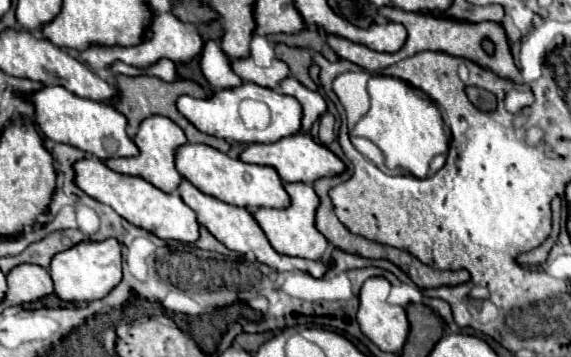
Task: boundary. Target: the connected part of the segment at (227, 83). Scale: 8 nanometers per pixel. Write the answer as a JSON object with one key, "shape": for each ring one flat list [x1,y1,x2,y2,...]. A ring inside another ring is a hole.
{"shape":[[206,41,200,55,200,69,214,89,230,89,242,83,242,79,230,69,228,57,216,41]]}

